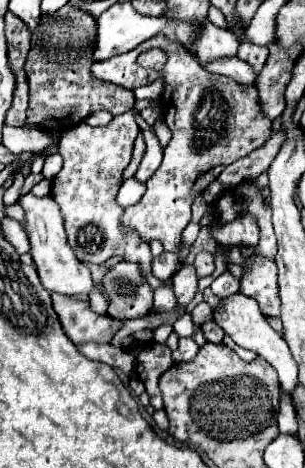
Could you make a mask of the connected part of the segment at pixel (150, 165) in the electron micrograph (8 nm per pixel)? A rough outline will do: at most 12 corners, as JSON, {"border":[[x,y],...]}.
{"border":[[143,132],[147,148],[135,180],[149,180],[163,160],[157,136]]}

